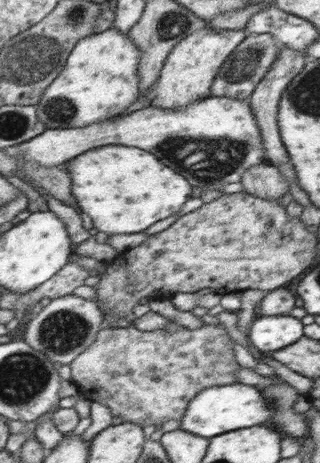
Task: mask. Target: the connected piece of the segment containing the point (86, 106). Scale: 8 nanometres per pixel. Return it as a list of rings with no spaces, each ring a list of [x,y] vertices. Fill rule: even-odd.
[[[113,27],[81,40],[71,52],[66,67],[47,88],[39,104],[39,118],[49,129],[86,127],[123,114],[140,98],[139,67],[143,52],[129,35]]]

